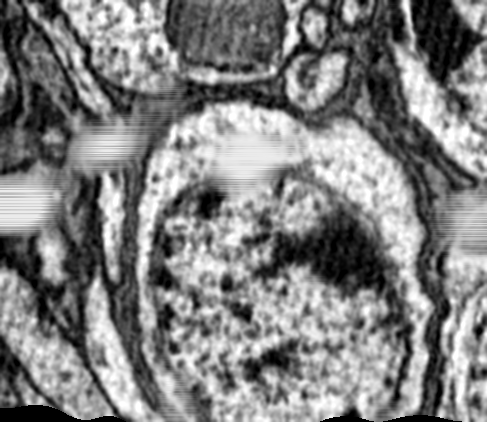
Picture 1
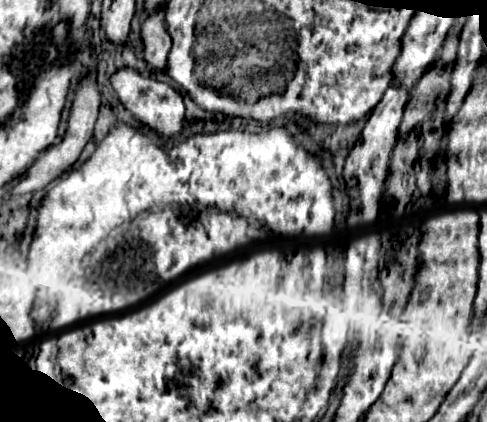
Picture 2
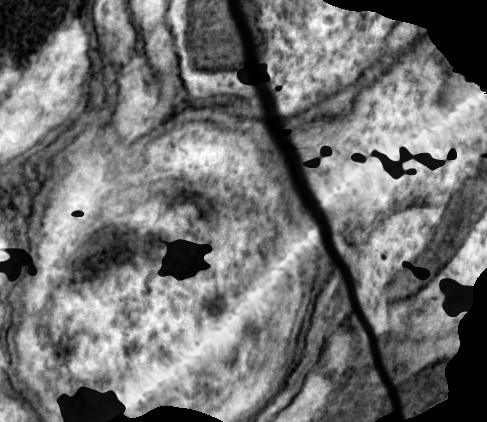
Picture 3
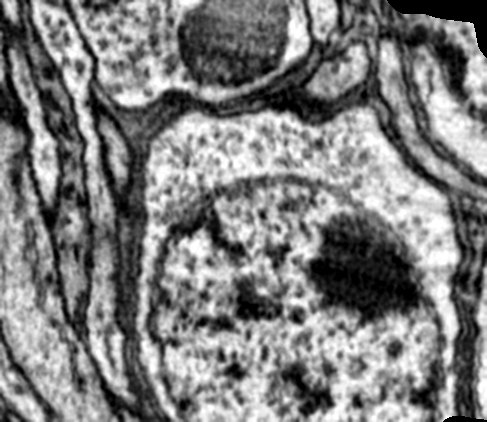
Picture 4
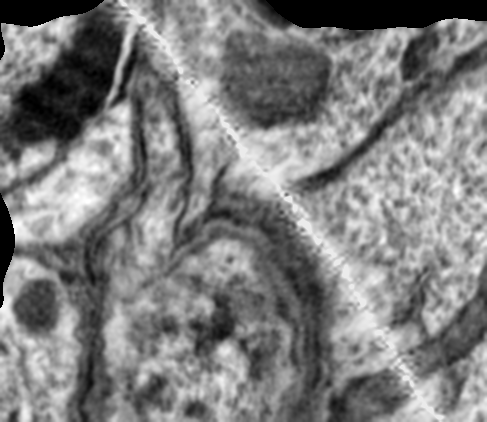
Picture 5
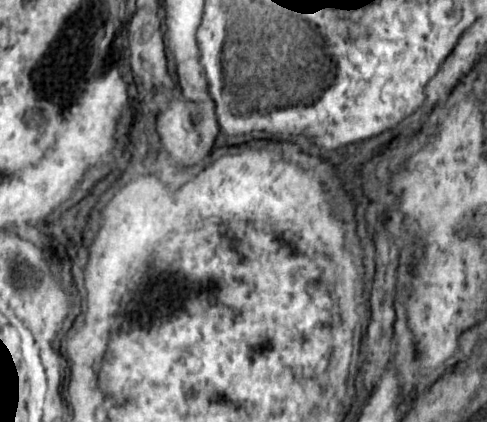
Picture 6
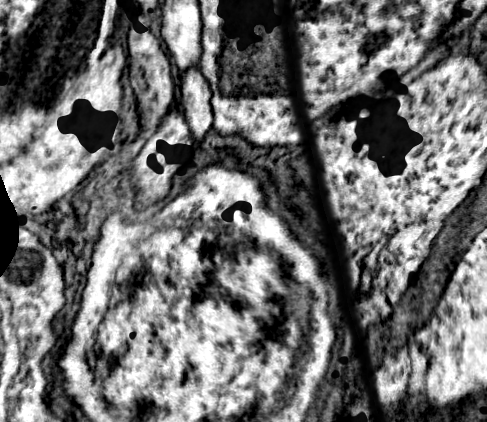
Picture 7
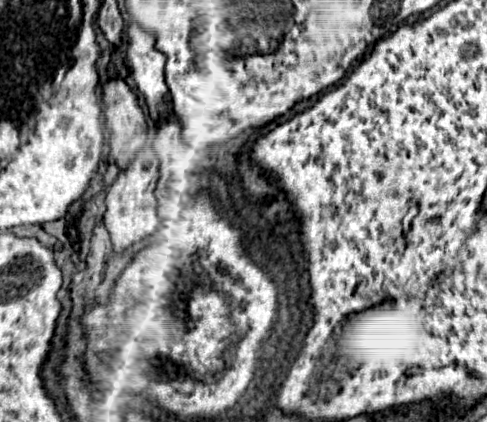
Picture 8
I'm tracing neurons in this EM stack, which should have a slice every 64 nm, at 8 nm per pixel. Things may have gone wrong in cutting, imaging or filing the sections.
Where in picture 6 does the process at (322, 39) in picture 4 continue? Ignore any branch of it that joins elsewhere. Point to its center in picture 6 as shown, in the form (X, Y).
(194, 84)

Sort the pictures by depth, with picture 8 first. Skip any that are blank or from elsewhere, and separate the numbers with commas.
8, 5, 7, 3, 6, 1, 2, 4

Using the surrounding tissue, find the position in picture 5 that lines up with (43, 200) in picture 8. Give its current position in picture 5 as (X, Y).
(69, 223)

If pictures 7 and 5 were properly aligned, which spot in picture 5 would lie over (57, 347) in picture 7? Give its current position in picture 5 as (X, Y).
(75, 392)

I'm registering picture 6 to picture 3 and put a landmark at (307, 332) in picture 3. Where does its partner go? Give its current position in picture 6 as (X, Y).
(355, 377)

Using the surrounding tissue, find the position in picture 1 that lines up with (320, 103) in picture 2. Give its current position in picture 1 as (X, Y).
(148, 65)

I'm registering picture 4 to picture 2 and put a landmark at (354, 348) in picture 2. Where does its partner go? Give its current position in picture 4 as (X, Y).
(138, 362)

